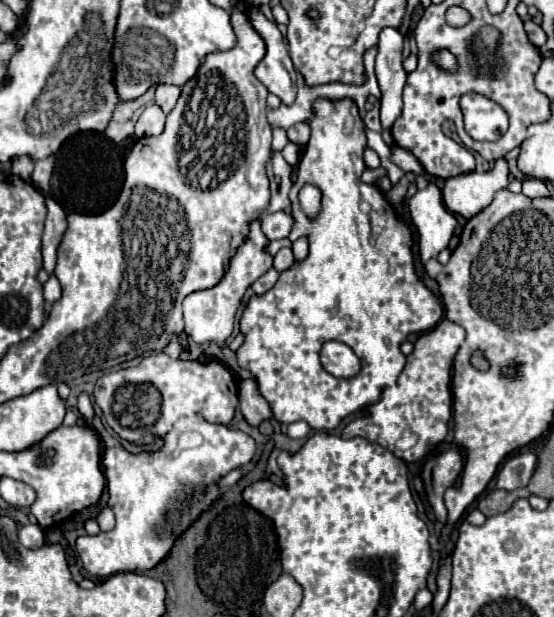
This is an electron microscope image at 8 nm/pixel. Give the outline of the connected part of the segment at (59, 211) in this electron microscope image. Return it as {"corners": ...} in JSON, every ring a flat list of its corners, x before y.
{"corners":[[47,196,47,210,49,212,47,212,45,232,43,232,43,268,51,274,57,260,59,240,67,228,67,220,65,220,63,208,49,196]]}

